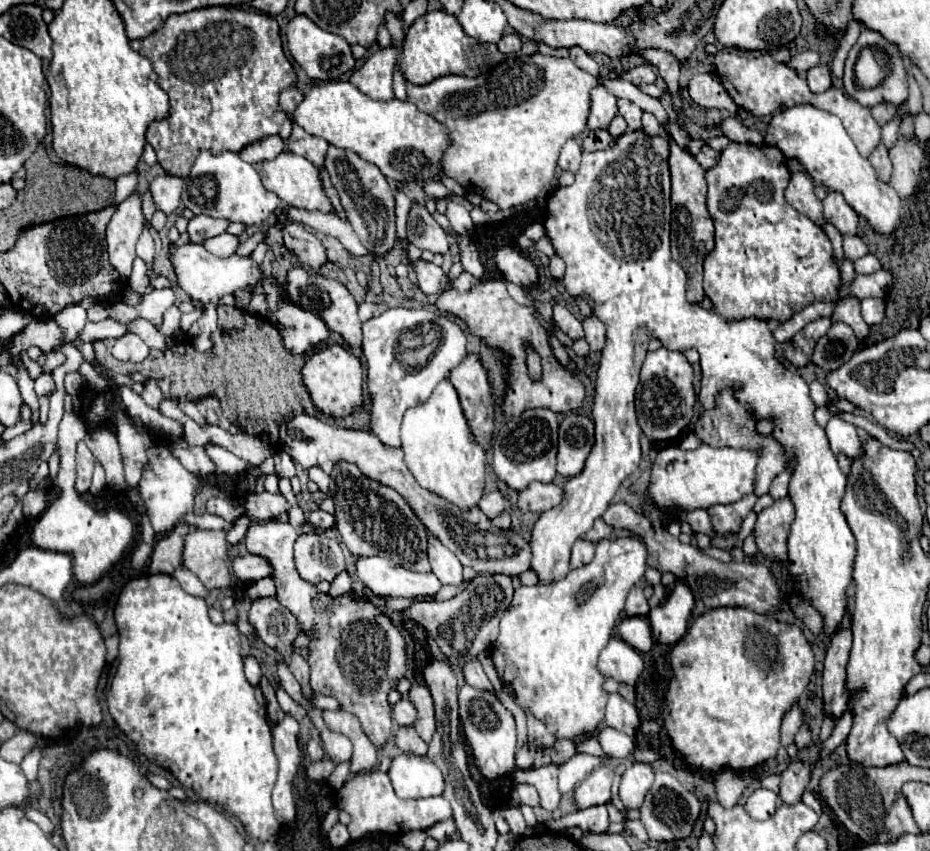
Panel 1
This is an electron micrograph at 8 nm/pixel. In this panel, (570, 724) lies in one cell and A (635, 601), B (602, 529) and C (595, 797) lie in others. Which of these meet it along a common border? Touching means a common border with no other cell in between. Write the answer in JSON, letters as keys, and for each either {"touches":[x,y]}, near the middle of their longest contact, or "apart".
{"A":{"touches":[626,597]},"B":{"touches":[608,538]},"C":"apart"}

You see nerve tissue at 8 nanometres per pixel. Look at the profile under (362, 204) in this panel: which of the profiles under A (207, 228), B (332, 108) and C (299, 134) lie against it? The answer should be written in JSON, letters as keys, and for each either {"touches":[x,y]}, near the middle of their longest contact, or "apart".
{"A":"apart","B":{"touches":[362,158]},"C":{"touches":[325,155]}}

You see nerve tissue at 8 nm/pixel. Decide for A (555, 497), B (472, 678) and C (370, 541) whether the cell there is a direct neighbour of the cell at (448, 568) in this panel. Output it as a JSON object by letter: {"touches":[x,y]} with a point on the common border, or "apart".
{"A":"apart","B":"apart","C":{"touches":[426,553]}}

